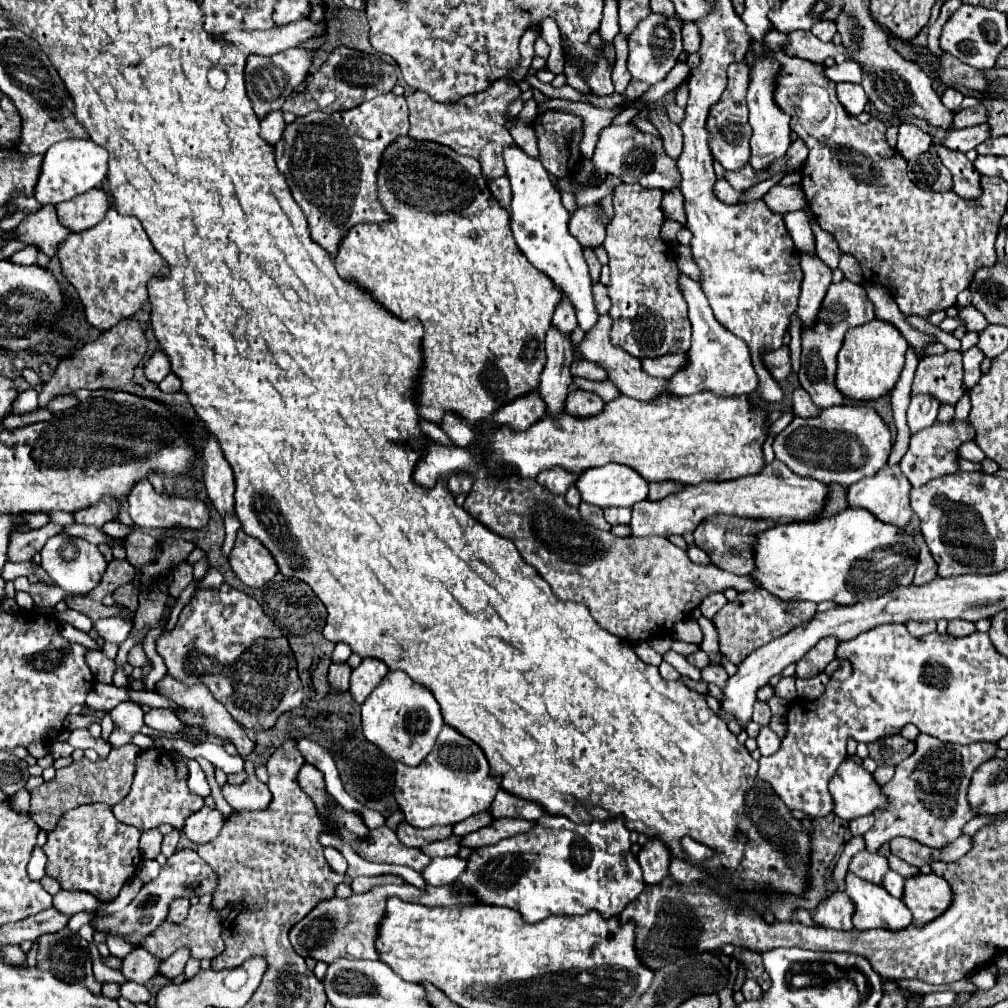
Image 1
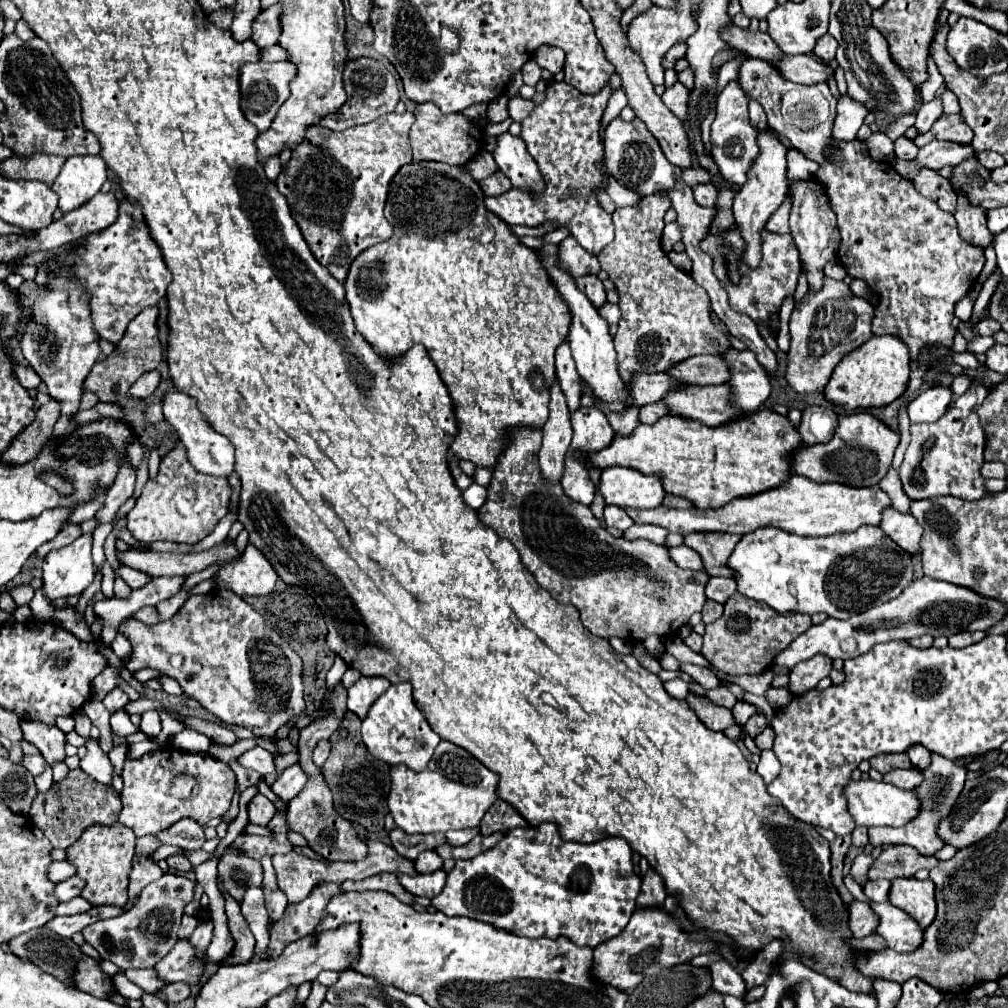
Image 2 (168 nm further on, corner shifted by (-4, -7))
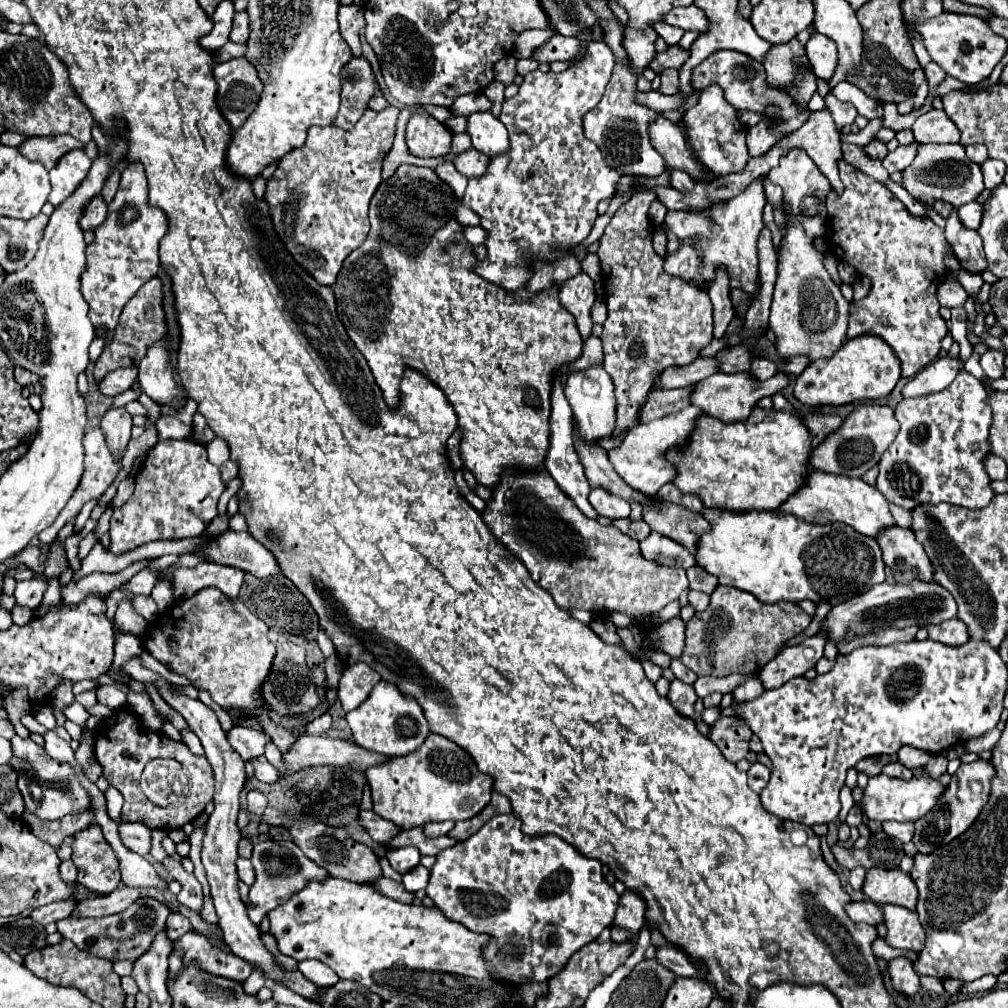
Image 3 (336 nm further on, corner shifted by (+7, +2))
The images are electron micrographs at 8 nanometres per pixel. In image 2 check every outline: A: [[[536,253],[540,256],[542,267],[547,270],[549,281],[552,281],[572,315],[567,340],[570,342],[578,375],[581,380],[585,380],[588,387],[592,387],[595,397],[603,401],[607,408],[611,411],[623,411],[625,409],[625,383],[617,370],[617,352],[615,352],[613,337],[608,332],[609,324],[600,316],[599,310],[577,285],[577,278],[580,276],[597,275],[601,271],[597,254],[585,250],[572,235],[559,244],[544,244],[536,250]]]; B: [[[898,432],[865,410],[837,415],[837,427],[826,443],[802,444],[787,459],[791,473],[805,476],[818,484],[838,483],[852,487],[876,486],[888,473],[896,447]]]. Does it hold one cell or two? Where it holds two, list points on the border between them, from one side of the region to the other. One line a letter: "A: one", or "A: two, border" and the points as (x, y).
A: two, border (559, 243), (560, 262), (576, 278)
B: one

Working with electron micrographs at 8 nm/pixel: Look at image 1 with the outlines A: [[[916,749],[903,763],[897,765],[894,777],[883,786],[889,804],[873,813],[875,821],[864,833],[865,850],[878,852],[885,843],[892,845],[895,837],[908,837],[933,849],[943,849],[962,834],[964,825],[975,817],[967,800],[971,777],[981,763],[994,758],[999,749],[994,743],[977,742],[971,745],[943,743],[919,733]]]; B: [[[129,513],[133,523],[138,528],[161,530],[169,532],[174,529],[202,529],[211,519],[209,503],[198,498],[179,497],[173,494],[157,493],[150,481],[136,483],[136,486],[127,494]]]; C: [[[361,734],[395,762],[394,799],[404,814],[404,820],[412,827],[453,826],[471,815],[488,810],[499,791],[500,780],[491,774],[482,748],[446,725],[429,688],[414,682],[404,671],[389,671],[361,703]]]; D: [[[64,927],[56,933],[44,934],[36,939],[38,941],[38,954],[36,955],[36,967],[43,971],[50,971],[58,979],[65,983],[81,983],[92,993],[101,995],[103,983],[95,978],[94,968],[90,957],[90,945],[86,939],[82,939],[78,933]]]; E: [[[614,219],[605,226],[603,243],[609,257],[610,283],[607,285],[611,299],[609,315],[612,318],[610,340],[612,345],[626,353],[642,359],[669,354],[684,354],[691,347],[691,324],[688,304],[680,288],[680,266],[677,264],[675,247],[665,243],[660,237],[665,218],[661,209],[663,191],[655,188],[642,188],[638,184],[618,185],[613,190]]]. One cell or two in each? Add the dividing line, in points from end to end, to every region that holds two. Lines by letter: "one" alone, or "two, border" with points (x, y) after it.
A: one
B: one
C: two, border (444, 723), (439, 730), (433, 747), (416, 766), (406, 765), (399, 761), (395, 762)
D: one
E: one

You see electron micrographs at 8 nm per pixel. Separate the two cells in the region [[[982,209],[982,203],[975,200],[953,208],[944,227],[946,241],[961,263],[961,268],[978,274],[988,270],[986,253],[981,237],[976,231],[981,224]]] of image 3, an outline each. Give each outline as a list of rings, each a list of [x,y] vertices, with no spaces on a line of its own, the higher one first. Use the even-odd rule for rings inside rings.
[[[975,200],[966,203],[966,205],[961,205],[961,207],[956,208],[958,221],[966,229],[977,230],[981,224],[982,209],[982,203],[976,202]]]
[[[953,208],[946,222],[944,227],[946,241],[961,263],[961,268],[971,273],[983,274],[988,270],[988,262],[979,233],[960,224],[956,208]]]

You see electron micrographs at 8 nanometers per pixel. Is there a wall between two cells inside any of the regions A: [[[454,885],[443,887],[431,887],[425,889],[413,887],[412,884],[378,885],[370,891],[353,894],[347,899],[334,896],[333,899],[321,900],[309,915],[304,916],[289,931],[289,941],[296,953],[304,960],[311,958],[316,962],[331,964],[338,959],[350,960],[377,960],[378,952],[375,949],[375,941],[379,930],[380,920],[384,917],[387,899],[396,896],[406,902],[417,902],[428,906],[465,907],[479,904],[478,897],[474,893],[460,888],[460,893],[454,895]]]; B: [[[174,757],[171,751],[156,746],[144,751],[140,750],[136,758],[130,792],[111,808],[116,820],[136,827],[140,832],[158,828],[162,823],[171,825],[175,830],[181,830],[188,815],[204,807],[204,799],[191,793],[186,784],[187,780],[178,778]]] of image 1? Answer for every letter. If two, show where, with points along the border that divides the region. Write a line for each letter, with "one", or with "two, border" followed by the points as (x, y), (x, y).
A: one
B: one

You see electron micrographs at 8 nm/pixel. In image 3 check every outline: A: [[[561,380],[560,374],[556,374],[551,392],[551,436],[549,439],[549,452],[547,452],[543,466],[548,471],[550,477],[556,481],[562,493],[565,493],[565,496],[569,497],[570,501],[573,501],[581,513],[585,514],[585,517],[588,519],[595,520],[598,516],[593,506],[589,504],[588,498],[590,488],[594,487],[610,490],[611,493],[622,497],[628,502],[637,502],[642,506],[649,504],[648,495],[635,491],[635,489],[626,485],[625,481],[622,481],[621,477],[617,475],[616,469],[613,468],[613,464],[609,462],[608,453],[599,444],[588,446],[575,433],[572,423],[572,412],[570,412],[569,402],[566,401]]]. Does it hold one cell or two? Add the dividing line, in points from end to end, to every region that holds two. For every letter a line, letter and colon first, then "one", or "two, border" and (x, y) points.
A: two, border (575, 433), (573, 435), (573, 445), (590, 487)

